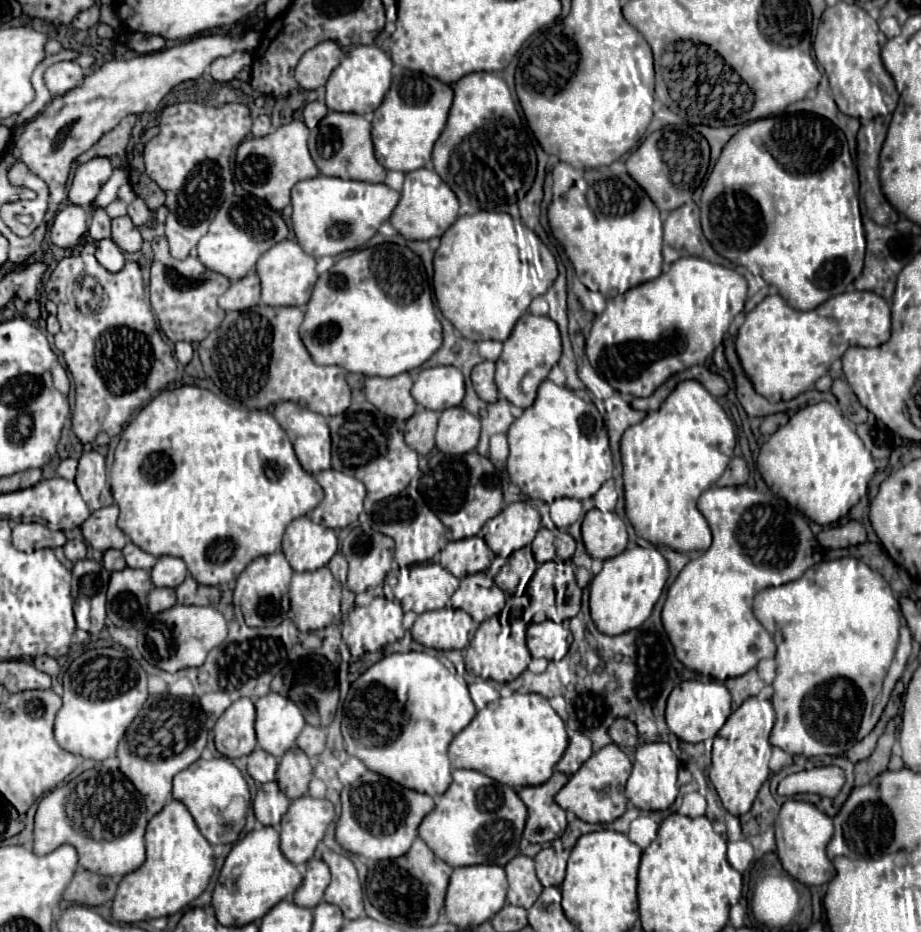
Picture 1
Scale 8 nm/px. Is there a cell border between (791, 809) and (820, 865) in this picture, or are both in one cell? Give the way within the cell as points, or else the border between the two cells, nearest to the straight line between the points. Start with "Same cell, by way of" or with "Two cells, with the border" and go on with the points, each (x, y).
Same cell, by way of (785, 822)

